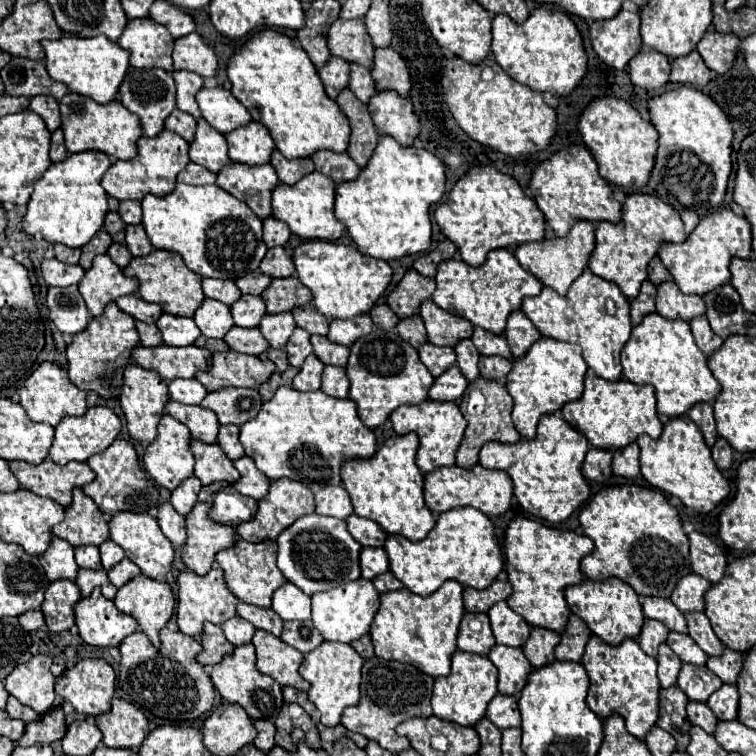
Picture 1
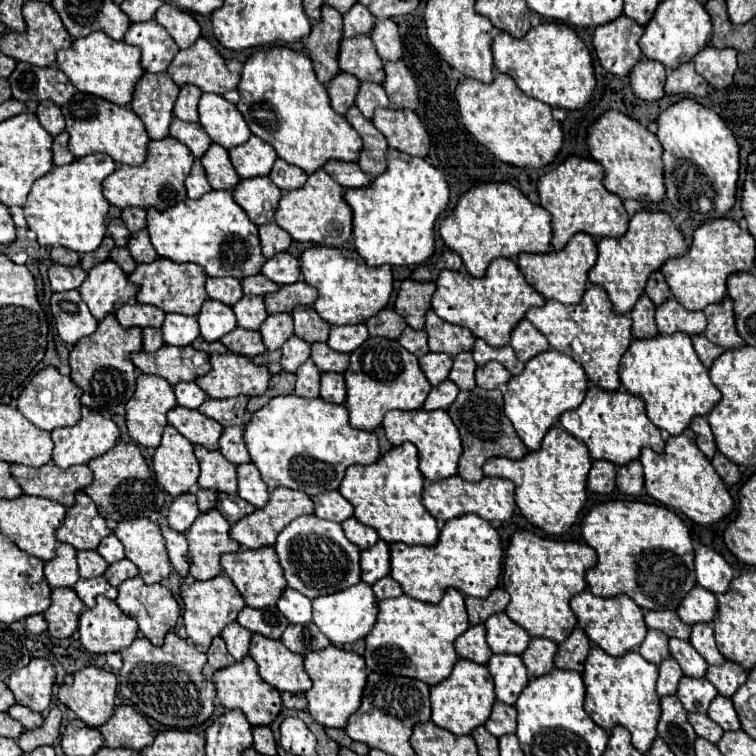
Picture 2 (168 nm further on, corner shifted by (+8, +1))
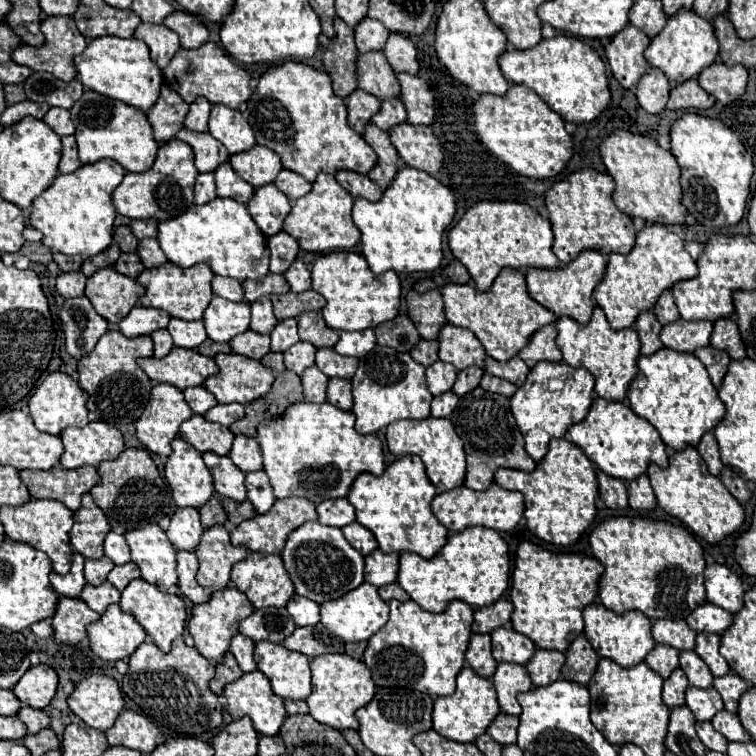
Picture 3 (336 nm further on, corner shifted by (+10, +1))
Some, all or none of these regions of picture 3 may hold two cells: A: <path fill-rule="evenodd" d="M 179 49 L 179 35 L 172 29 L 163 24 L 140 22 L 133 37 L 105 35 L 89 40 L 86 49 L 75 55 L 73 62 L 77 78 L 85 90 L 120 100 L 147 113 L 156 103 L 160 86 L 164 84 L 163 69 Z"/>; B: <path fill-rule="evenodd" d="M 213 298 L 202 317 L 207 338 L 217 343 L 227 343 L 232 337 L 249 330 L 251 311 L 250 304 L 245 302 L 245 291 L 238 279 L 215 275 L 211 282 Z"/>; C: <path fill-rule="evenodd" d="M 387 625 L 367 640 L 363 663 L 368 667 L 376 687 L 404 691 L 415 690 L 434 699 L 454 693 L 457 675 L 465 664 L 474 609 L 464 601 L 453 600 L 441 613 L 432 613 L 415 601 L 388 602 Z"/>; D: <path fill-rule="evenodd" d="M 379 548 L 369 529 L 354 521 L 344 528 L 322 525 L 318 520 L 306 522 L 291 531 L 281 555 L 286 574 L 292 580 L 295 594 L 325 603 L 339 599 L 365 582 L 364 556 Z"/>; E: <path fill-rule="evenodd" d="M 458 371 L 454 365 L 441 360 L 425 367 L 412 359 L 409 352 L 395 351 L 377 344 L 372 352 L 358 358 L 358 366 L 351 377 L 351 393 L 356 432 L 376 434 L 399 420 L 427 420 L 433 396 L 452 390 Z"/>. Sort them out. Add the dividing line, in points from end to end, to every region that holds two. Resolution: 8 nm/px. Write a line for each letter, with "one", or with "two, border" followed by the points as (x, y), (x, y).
A: two, border (132, 37), (138, 38), (147, 46), (149, 57), (162, 70)
B: two, border (213, 296), (234, 301), (244, 300)
C: one
D: two, border (341, 528), (343, 536), (363, 556)
E: two, border (425, 367), (425, 381), (427, 389), (432, 396)

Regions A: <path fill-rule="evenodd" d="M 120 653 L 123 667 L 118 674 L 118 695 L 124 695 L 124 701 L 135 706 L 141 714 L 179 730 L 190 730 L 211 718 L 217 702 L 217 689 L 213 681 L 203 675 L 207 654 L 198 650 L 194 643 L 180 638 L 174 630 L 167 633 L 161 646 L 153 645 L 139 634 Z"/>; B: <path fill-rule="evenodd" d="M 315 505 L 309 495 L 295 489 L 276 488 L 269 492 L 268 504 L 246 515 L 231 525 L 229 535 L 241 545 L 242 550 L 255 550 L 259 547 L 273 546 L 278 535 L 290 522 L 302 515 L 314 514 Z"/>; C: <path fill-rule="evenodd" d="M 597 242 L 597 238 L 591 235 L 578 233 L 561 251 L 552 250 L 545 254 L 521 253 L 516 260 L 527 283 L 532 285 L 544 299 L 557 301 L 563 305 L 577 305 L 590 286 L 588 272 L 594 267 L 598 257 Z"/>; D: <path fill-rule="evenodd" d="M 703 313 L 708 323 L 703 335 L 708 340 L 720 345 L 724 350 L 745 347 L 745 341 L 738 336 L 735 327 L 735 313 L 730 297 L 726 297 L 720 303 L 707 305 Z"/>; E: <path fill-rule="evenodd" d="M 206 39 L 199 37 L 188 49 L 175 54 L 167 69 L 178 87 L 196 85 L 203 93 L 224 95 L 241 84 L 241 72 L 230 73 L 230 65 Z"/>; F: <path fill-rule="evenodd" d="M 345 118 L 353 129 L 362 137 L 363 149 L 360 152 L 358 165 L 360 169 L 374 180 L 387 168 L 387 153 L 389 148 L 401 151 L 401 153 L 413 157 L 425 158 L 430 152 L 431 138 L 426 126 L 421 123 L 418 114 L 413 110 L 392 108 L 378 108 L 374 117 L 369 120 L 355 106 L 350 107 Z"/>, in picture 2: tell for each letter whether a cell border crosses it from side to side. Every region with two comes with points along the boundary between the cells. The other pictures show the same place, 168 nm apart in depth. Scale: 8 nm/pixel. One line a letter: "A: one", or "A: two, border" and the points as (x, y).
A: one
B: one
C: one
D: one
E: one
F: two, border (371, 119), (371, 122), (383, 135), (389, 147)

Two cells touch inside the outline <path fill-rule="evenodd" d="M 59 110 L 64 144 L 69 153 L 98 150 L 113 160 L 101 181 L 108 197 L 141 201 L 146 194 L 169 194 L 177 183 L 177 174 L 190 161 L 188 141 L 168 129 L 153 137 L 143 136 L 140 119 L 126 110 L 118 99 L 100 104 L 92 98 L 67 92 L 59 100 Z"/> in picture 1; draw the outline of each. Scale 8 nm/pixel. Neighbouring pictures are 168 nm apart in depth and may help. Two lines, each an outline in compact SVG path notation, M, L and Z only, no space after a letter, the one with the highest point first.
M67 92L59 100L59 110L64 144L69 153L98 150L115 161L130 160L136 155L136 142L142 137L140 119L118 99L100 104L92 98Z
M163 129L153 137L143 136L136 142L136 155L130 160L113 160L110 168L105 170L101 185L106 195L116 200L141 201L146 194L163 196L169 194L177 183L177 174L184 170L187 162L188 141L175 132Z

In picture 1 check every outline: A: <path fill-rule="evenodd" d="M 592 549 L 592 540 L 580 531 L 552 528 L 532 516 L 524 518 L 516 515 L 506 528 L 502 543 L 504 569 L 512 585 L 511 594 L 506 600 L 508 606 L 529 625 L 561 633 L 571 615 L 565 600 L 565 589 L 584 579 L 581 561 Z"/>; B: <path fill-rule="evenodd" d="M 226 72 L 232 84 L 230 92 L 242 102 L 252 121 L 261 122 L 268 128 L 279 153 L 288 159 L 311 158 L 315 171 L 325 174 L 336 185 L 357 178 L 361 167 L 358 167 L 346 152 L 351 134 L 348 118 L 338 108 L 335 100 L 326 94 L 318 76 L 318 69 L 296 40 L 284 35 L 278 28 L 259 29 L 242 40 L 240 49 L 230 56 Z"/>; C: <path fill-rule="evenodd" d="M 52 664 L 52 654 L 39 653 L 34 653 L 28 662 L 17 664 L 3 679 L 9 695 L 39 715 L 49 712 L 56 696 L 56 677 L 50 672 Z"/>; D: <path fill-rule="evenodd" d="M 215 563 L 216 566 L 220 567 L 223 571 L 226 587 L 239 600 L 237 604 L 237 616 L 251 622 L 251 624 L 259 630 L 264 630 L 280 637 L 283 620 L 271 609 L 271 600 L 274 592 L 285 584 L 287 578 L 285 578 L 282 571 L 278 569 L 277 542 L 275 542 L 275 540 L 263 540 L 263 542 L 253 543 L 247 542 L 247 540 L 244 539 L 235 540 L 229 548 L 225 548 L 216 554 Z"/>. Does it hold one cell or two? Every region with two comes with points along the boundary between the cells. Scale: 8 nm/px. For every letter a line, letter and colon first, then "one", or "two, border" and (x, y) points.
A: one
B: two, border (345, 152), (318, 149), (311, 157)
C: one
D: two, border (239, 601), (255, 605), (270, 609)

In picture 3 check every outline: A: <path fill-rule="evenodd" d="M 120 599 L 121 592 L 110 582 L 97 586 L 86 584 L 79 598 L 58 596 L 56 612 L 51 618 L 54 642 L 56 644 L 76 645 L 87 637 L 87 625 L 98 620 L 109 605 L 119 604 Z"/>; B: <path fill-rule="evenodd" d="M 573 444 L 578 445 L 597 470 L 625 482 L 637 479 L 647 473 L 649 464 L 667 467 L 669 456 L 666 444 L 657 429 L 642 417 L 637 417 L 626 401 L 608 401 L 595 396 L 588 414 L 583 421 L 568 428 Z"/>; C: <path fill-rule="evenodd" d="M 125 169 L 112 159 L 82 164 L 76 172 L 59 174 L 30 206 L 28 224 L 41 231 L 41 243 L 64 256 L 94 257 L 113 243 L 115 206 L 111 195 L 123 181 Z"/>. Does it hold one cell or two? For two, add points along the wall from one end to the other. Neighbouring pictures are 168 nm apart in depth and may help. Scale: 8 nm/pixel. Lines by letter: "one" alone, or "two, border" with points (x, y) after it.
A: two, border (79, 597), (90, 607), (100, 614)
B: one
C: one

